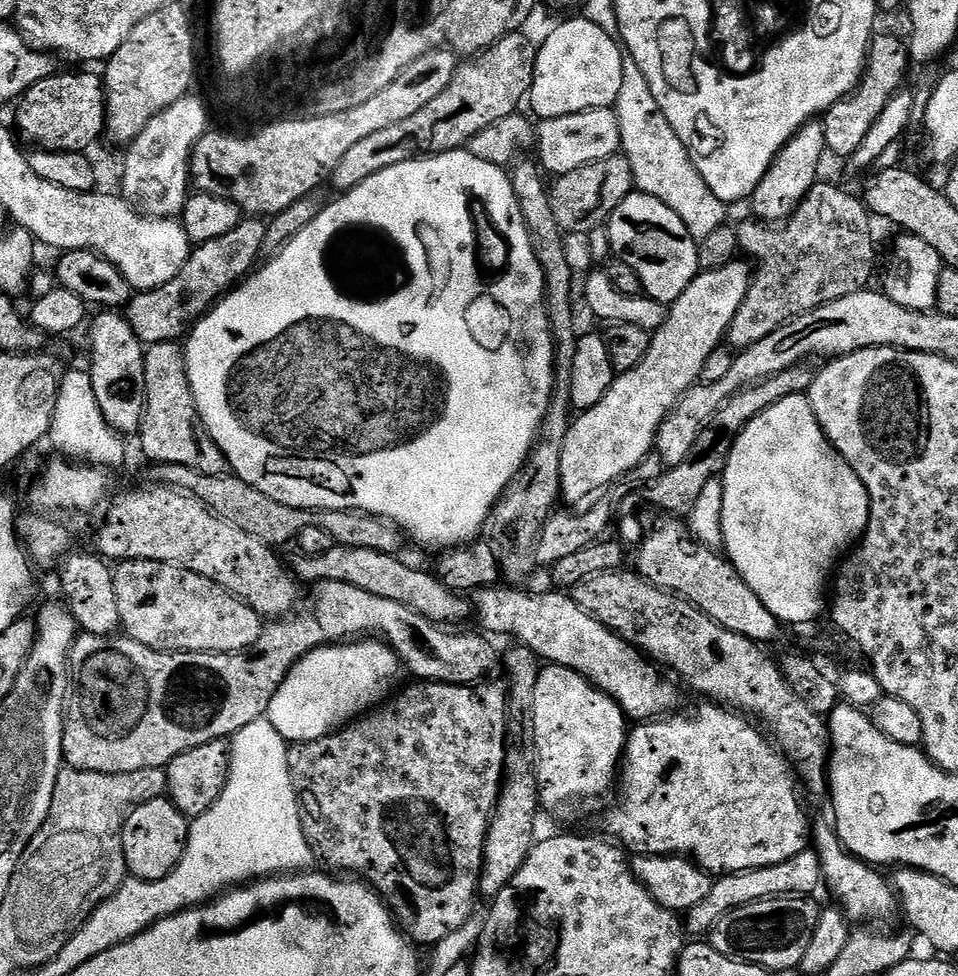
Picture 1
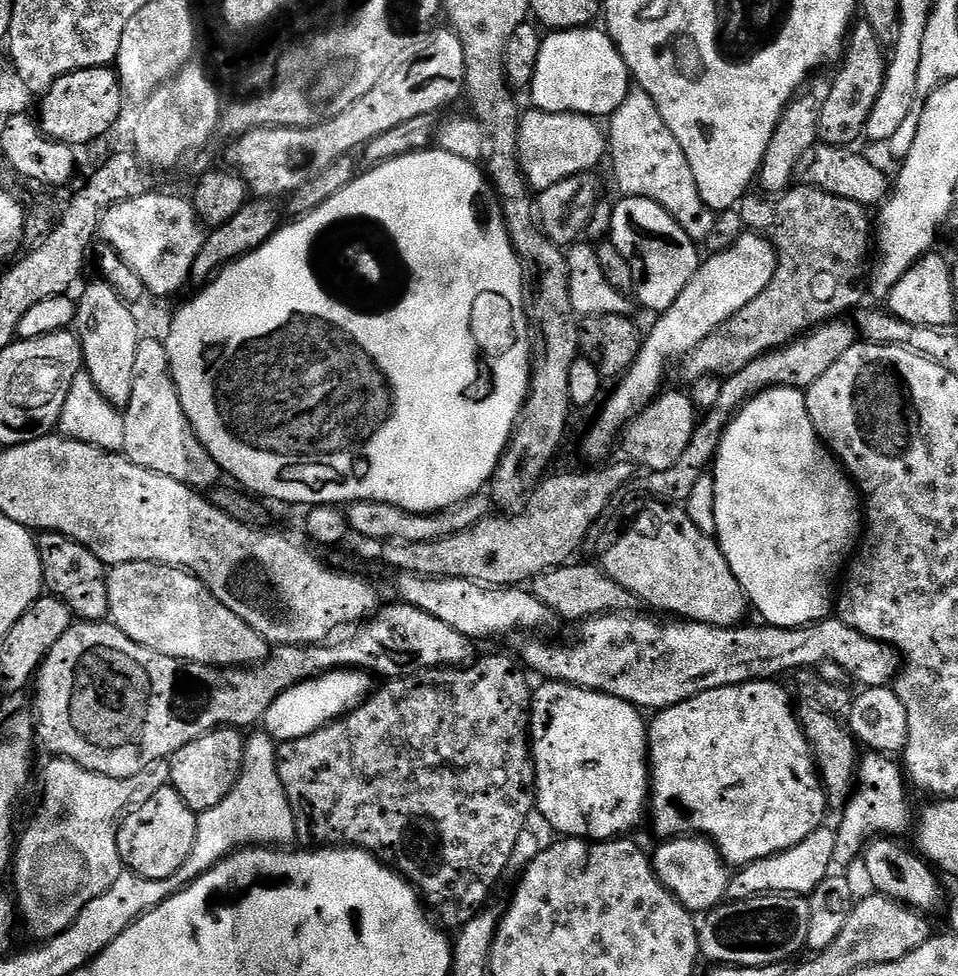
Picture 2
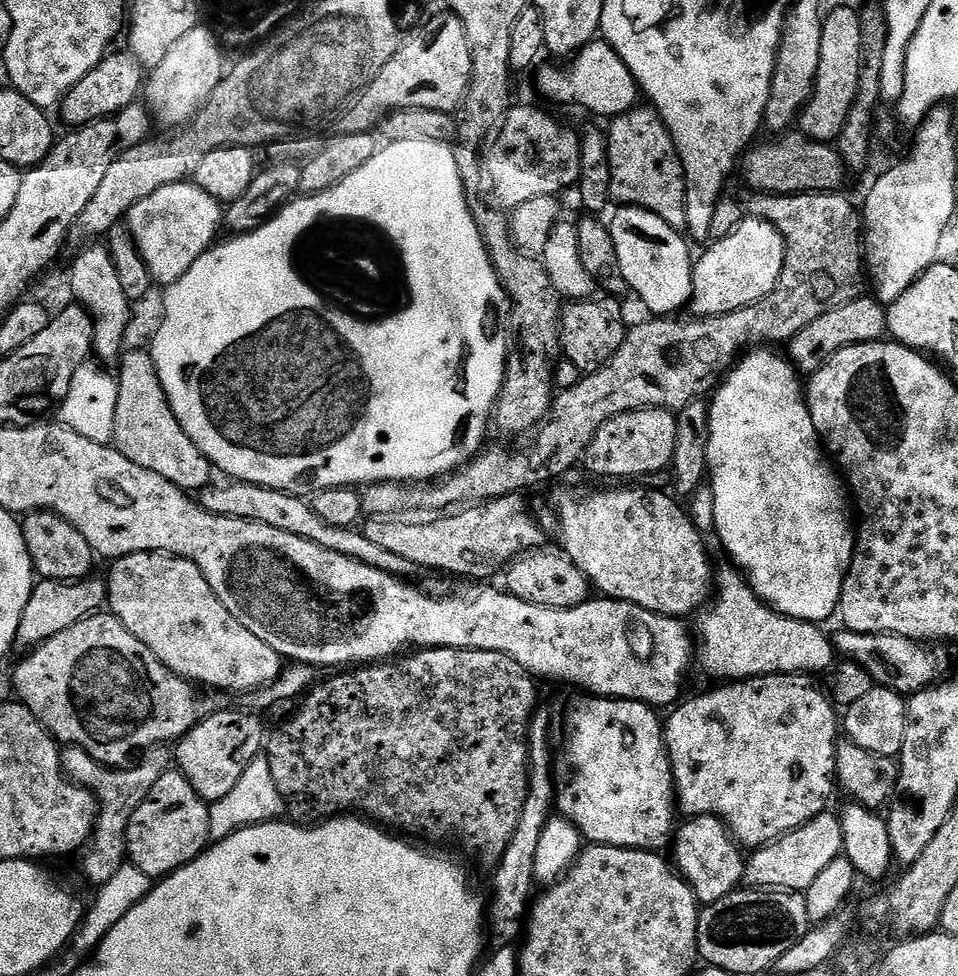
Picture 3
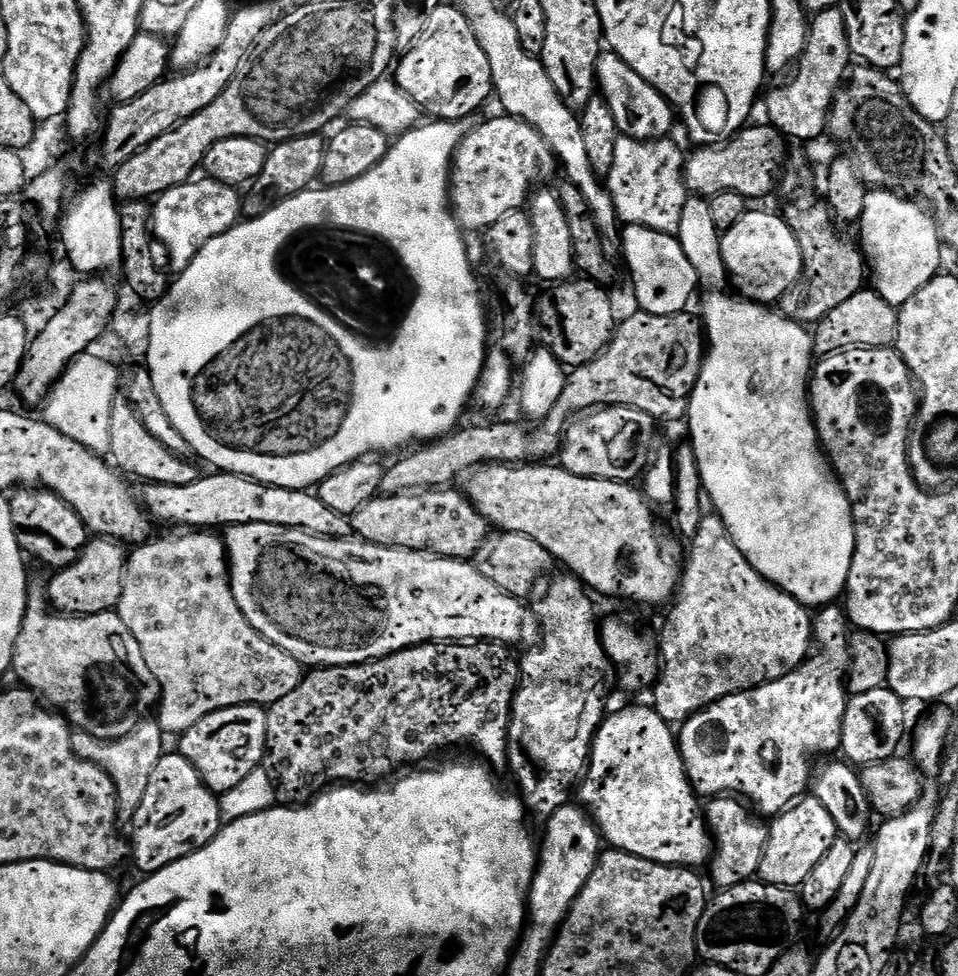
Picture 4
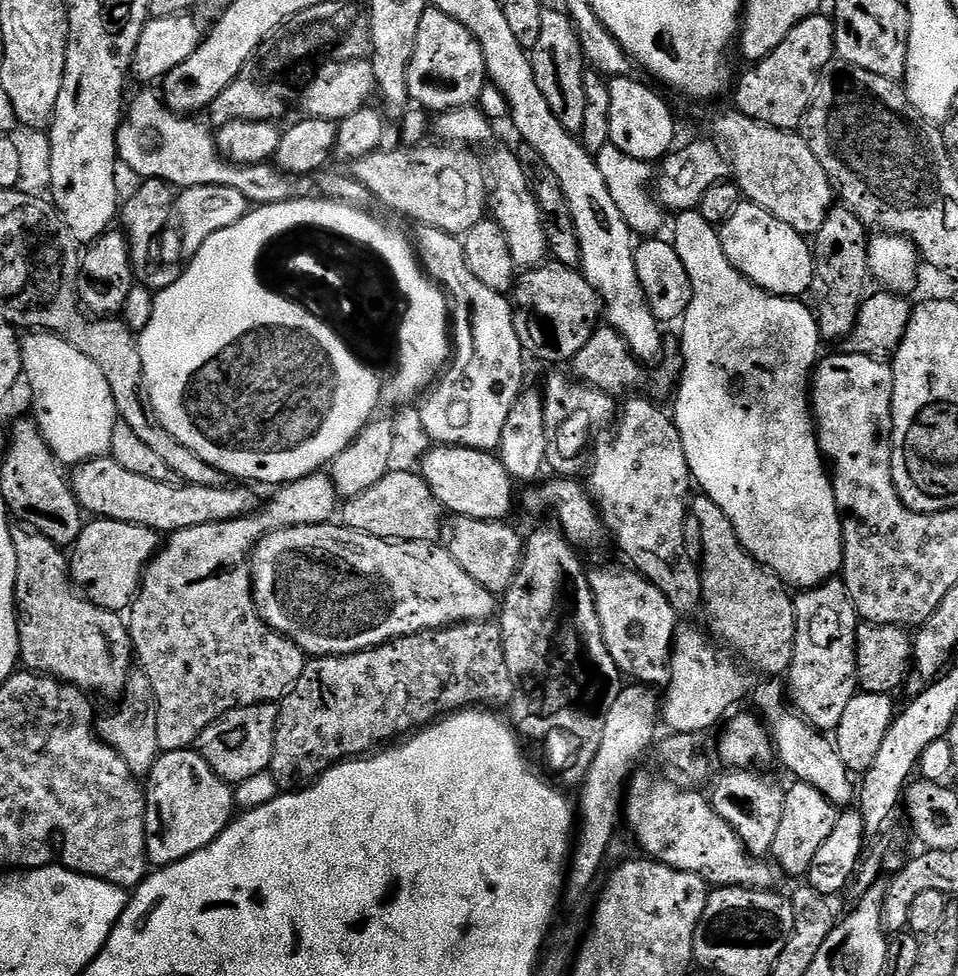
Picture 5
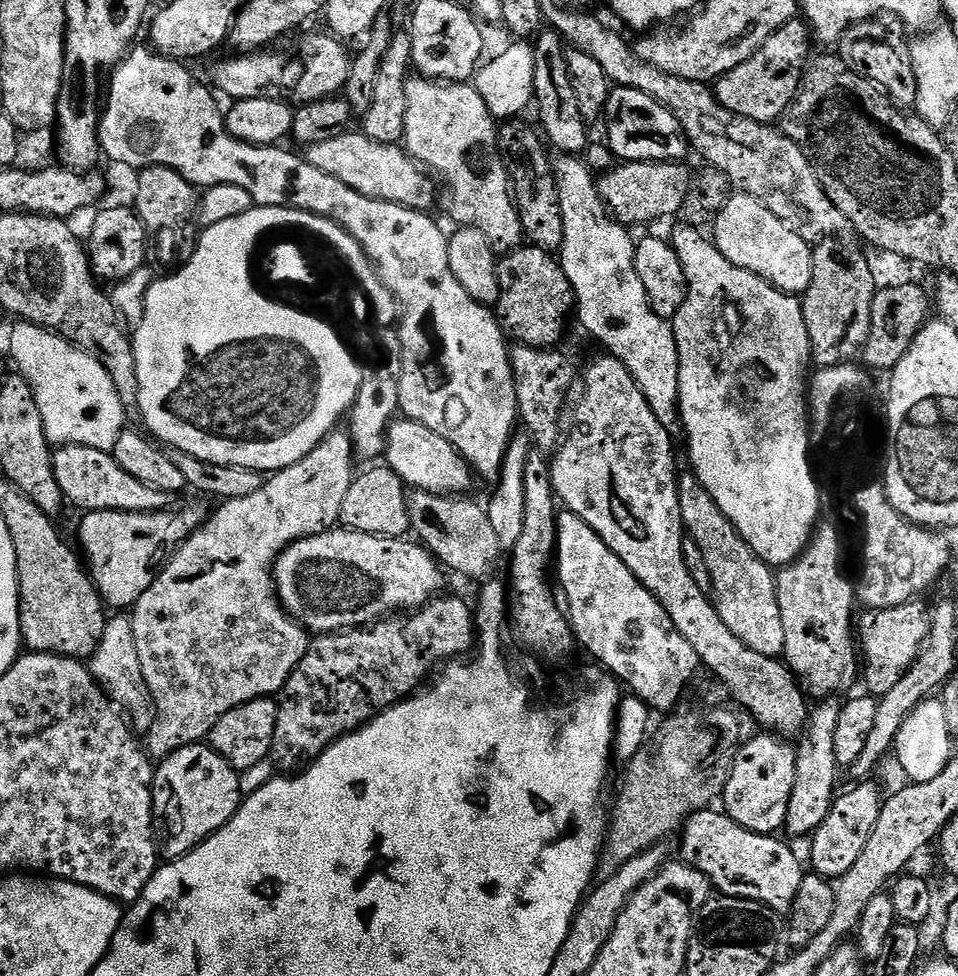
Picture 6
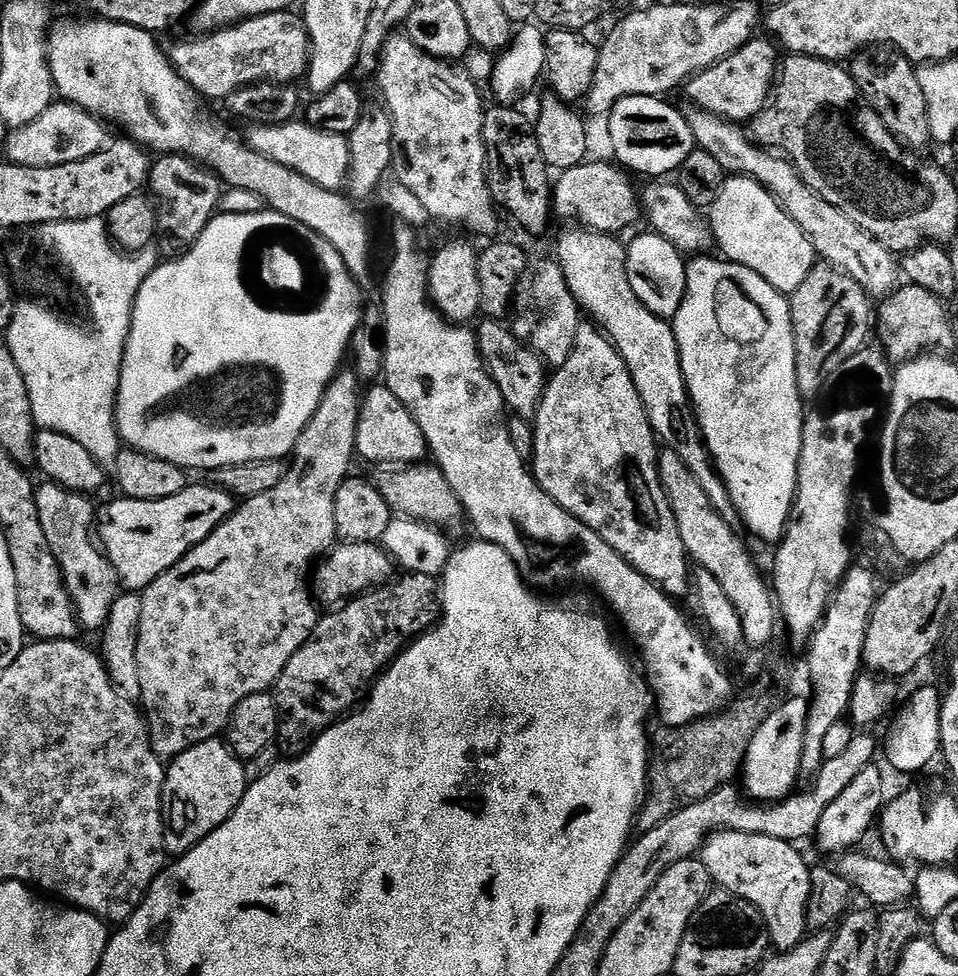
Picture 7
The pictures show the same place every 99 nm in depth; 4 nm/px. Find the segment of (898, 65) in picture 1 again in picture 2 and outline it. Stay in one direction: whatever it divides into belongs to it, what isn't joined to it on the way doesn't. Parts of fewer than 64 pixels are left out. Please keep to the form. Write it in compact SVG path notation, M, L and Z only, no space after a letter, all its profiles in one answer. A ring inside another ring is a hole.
M860 22L851 29L846 41L846 51L842 57L843 64L844 69L832 80L830 98L826 98L826 106L820 115L823 143L833 144L839 148L855 145L857 143L855 140L865 135L867 120L882 92L886 52L878 34L874 34L871 26Z

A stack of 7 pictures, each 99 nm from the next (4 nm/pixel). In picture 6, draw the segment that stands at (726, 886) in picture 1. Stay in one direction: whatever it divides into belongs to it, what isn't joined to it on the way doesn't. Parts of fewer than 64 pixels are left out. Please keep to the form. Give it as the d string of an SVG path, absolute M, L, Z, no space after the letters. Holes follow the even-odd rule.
M824 698L820 704L811 709L806 725L806 735L803 737L804 745L799 745L796 754L796 781L794 794L790 794L790 806L786 814L784 828L792 836L811 837L813 832L822 826L826 814L830 814L832 801L838 795L836 788L836 771L838 765L834 752L834 734L838 727L841 701L836 698Z

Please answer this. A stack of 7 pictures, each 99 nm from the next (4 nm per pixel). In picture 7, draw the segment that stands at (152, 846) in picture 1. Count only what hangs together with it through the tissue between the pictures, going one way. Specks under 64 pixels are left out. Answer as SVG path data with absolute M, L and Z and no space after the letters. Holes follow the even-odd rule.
M220 738L198 742L198 746L190 746L190 750L178 754L167 765L164 774L164 793L162 793L164 846L171 855L173 852L173 857L183 856L232 817L250 783L244 773L244 766L245 761L233 754L227 743Z

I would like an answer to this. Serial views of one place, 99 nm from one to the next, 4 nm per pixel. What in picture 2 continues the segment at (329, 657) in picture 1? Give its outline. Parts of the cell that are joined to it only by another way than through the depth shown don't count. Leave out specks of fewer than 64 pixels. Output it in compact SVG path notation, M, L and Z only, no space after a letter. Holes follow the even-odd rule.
M355 668L321 672L319 676L304 680L301 684L296 684L290 690L283 692L264 716L263 727L268 727L265 728L267 735L277 742L309 736L310 733L326 727L332 721L347 716L359 704L363 704L374 691L371 678L373 679L367 671Z

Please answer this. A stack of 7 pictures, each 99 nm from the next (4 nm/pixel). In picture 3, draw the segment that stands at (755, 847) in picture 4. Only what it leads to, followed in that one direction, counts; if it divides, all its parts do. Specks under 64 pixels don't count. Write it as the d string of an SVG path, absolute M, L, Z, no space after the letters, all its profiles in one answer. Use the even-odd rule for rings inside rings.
M693 816L683 822L675 829L670 844L671 859L681 878L694 890L697 901L707 906L737 891L744 878L746 856L724 821L716 816Z

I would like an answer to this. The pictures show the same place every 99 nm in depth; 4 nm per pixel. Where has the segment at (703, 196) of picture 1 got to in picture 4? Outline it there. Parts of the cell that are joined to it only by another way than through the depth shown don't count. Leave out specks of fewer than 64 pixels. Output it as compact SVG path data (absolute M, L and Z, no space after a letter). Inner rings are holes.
M621 135L618 146L614 146L614 164L606 177L606 187L616 207L617 221L676 236L682 222L682 206L686 206L690 195L684 184L685 159L685 149L680 149L672 138L635 140Z

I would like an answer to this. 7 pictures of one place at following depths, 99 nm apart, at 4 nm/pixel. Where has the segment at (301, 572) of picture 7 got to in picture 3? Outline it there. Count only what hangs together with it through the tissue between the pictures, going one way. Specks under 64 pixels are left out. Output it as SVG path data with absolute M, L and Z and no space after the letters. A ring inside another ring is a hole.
M139 552L138 554L130 554L123 556L121 560L111 561L112 568L106 575L106 583L108 586L107 607L110 609L111 615L118 617L122 622L122 626L126 626L126 630L130 630L130 634L134 634L134 638L138 638L138 642L142 642L142 646L146 646L158 658L158 662L162 662L174 674L178 674L184 680L190 680L197 686L203 686L205 689L216 690L212 688L221 688L224 692L245 692L251 694L257 688L265 688L268 684L273 684L280 677L282 671L282 658L270 646L266 646L266 642L262 642L262 638L250 634L250 630L246 630L246 626L242 626L242 622L238 622L238 618L234 618L234 614L230 614L230 610L226 610L226 606L222 606L222 602L218 602L218 594L214 594L214 590L210 590L210 582L206 582L206 578L202 574L202 570L198 570L198 566L194 566L194 562L190 562L186 558L178 558L177 556L168 556L164 552Z

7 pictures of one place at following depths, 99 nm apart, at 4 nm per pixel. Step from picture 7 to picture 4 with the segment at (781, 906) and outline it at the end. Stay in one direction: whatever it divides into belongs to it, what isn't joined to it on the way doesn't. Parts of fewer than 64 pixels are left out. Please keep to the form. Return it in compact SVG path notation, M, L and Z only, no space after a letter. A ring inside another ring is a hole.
M652 706L614 712L605 715L592 743L592 758L586 769L586 779L578 792L583 807L595 820L601 837L607 843L609 840L615 851L634 854L650 862L673 864L675 868L700 870L703 864L705 867L711 861L714 841L702 815L698 793L688 781L688 771L673 725L667 724Z

